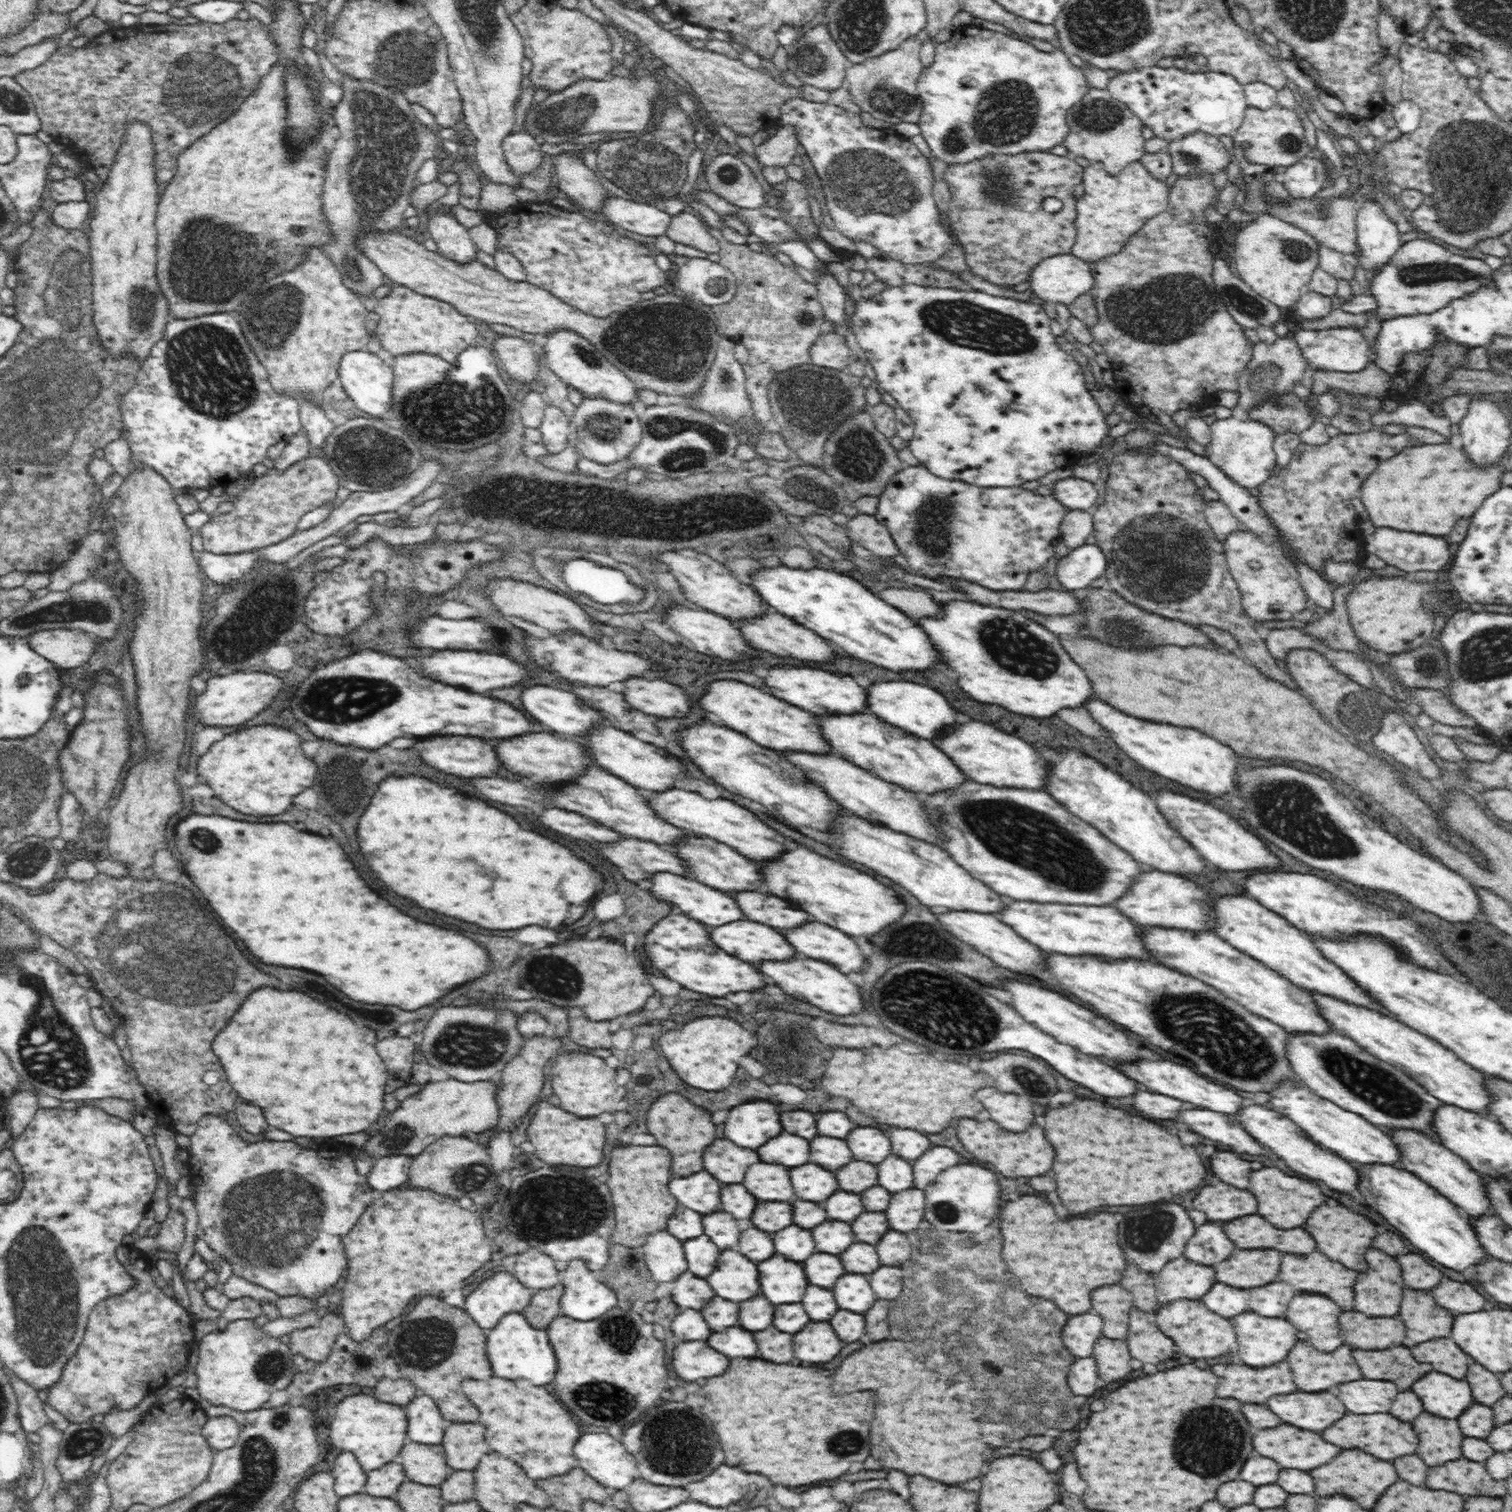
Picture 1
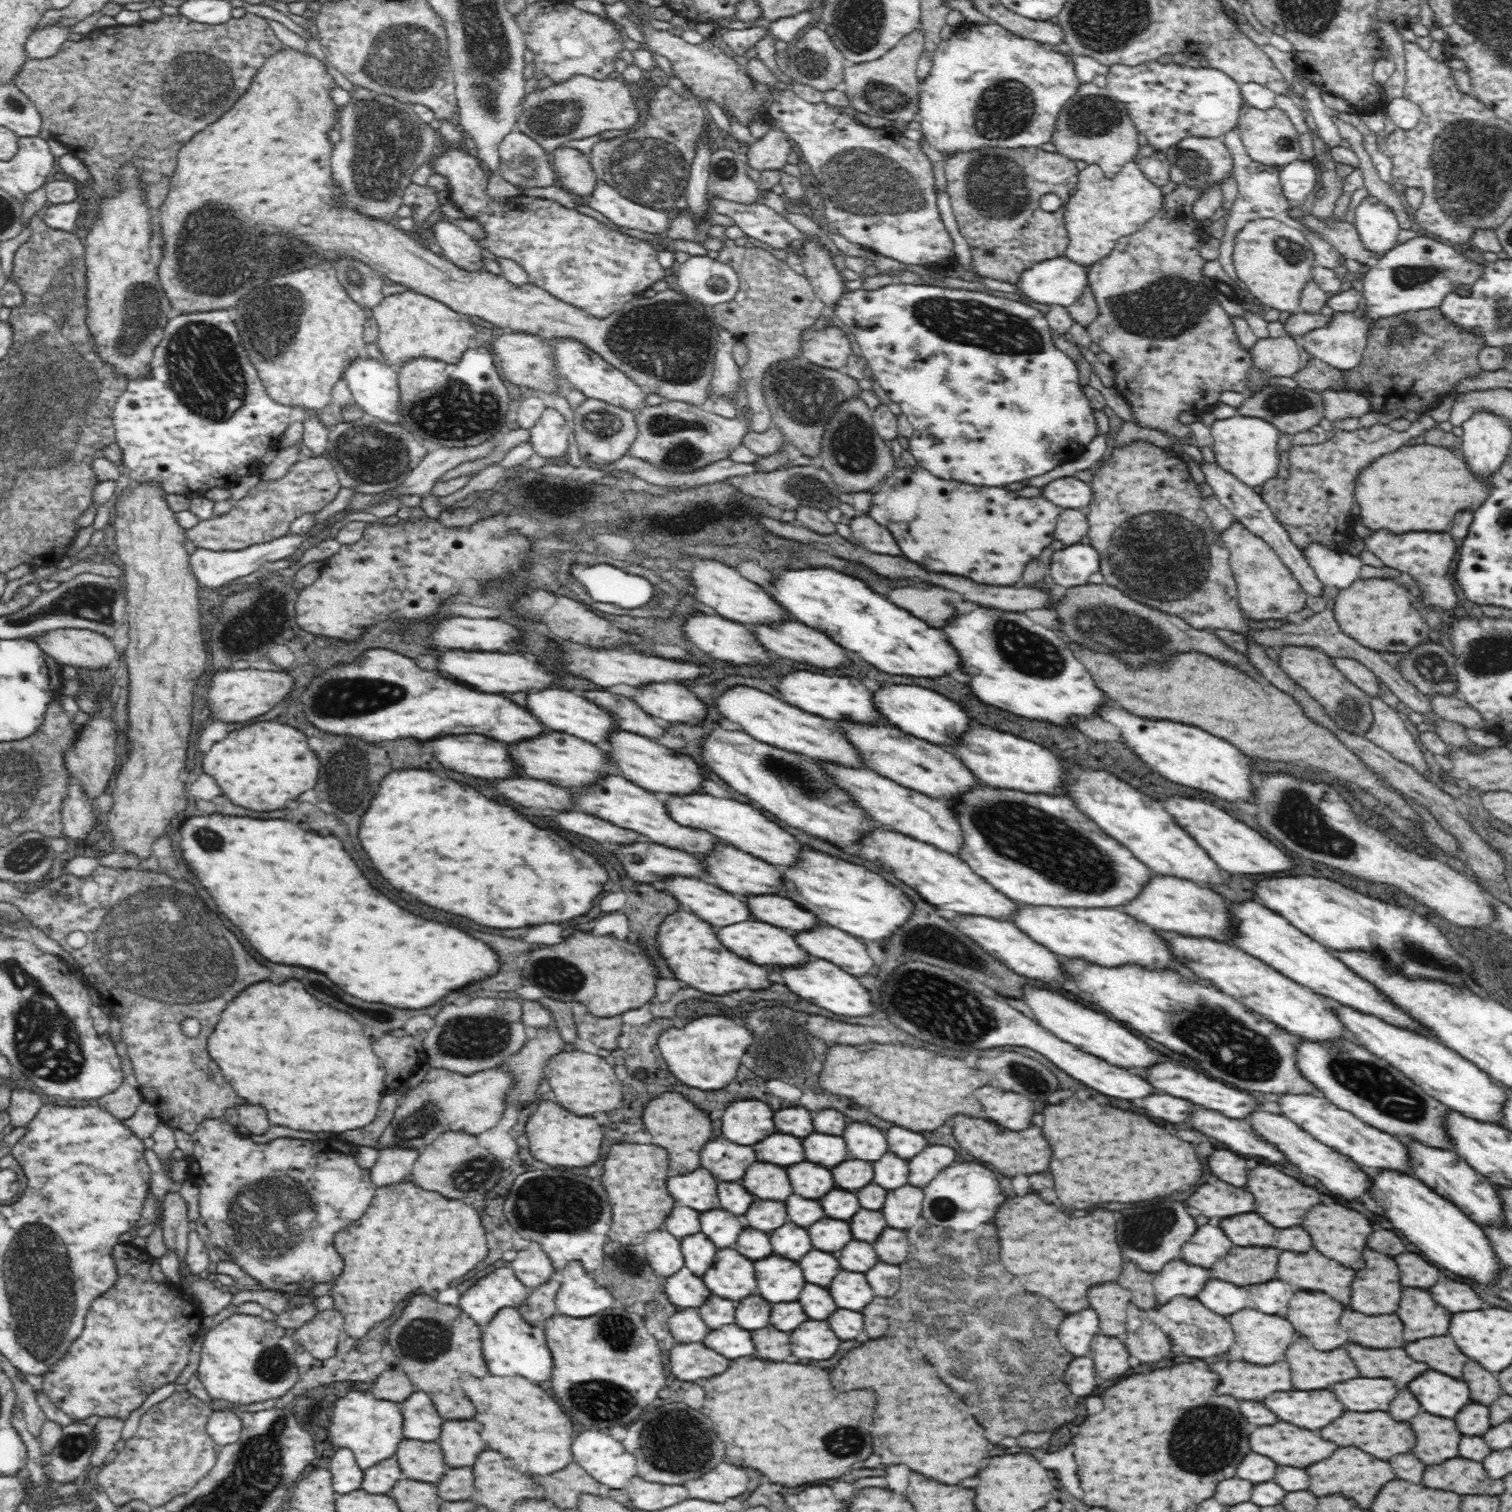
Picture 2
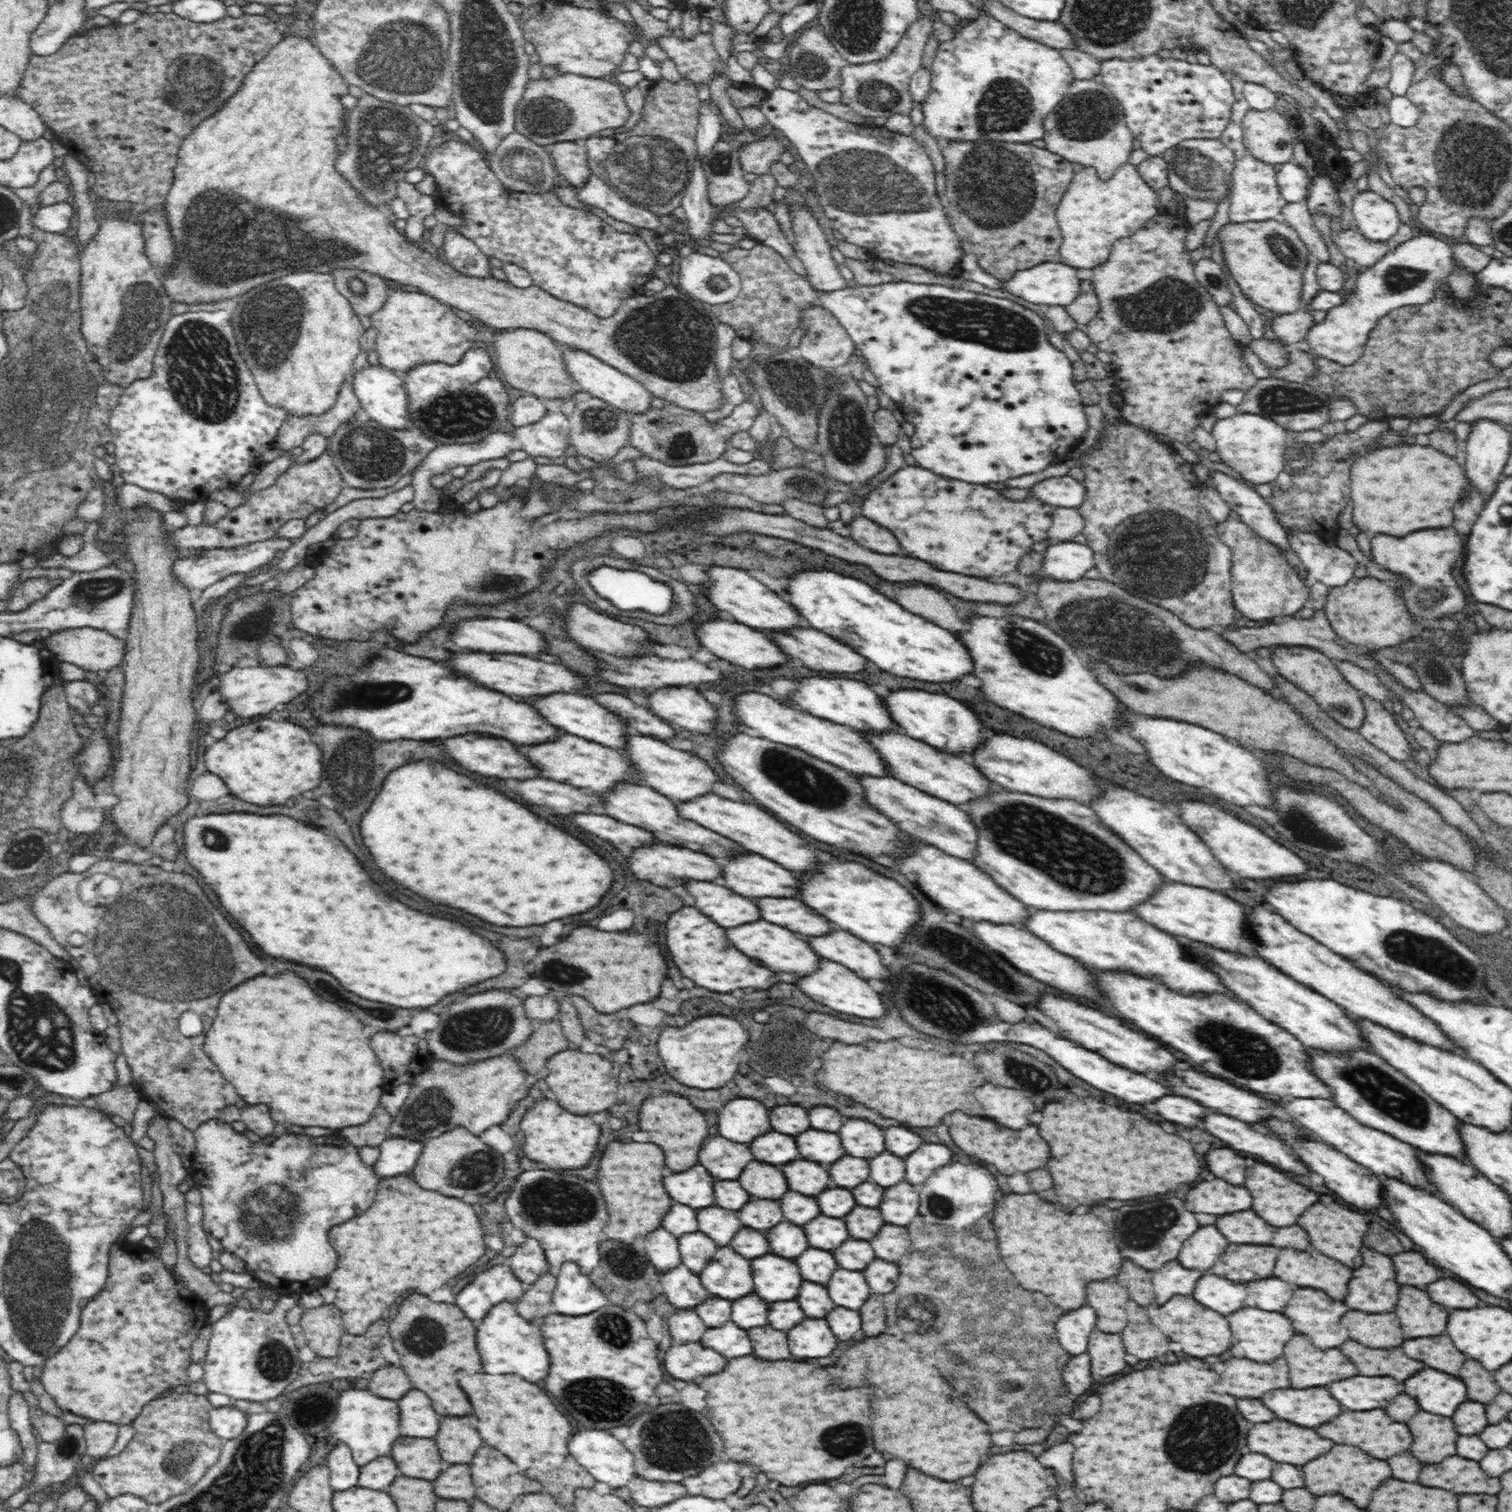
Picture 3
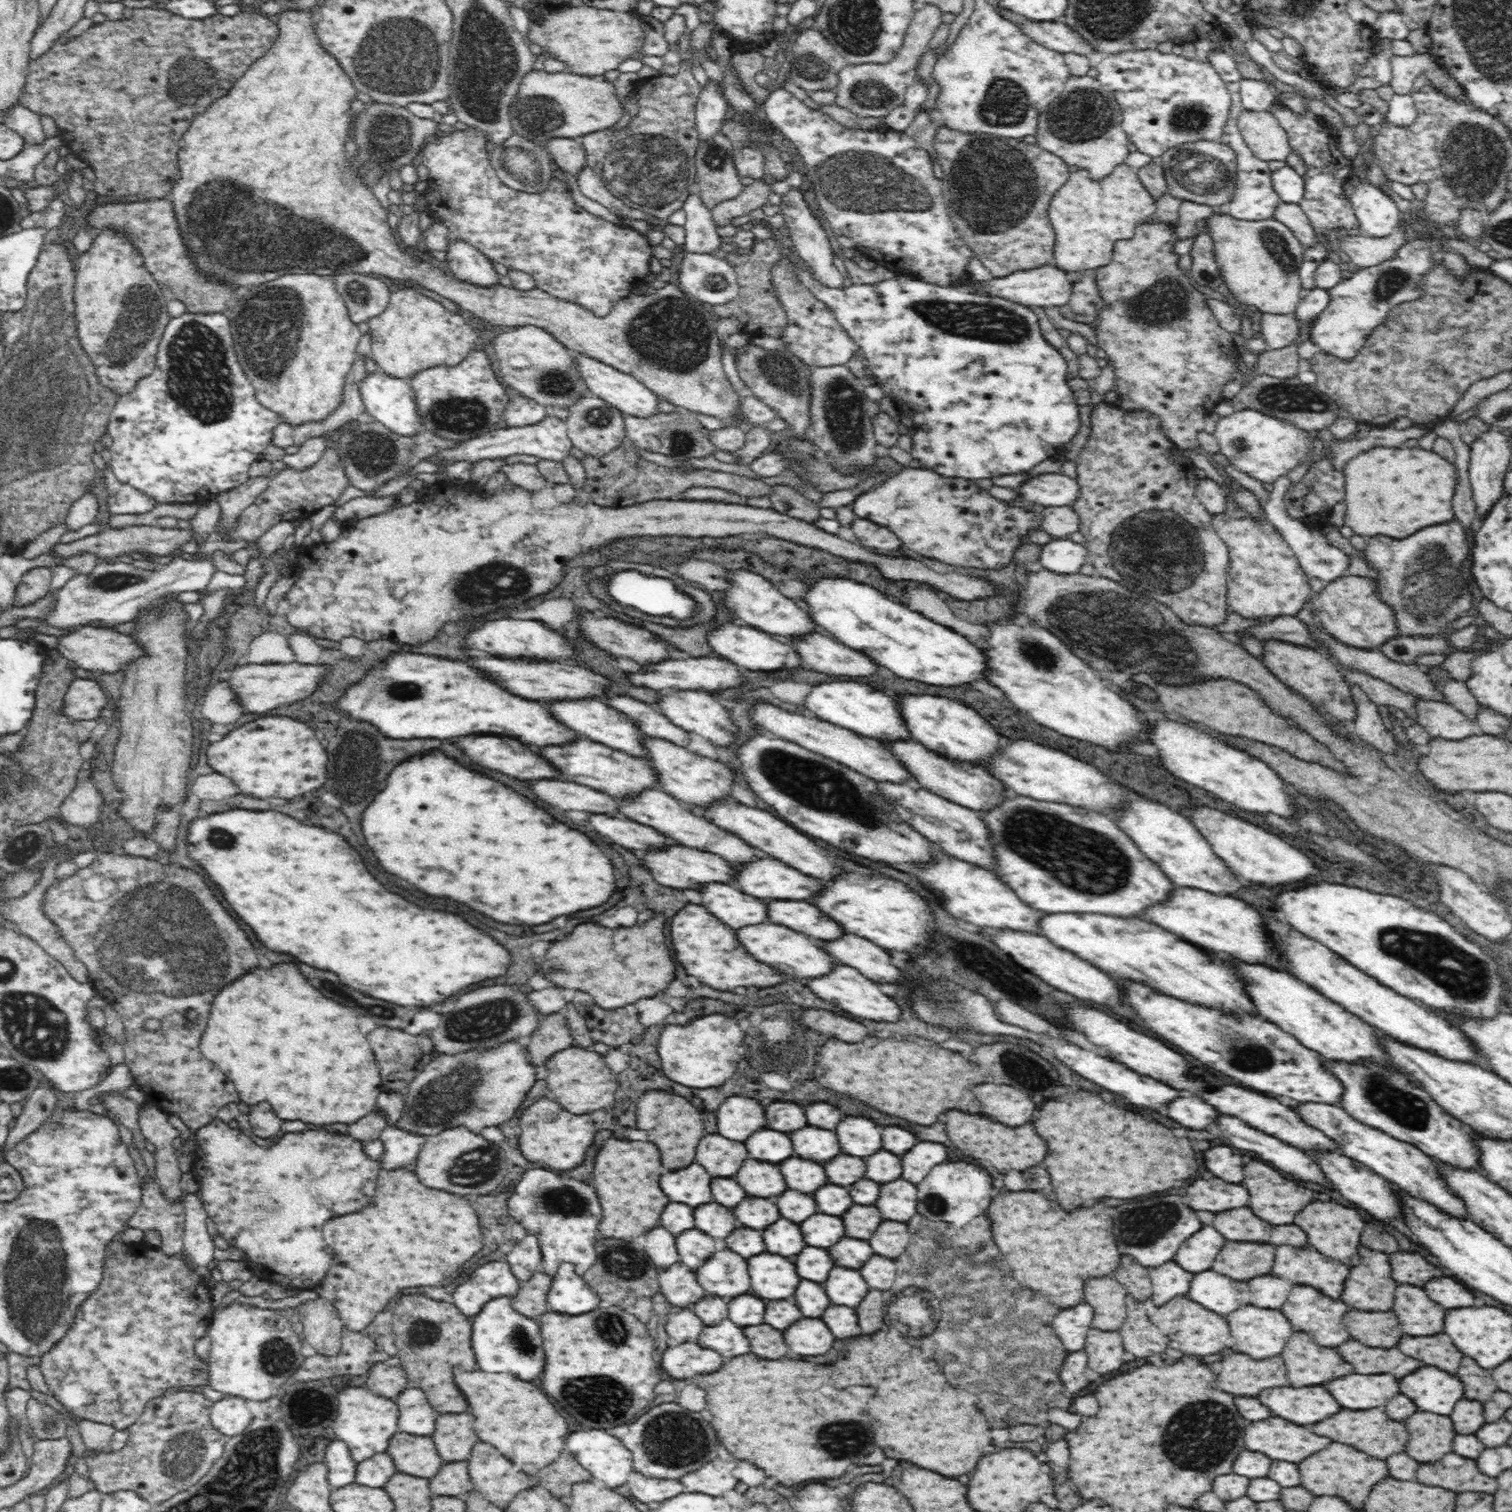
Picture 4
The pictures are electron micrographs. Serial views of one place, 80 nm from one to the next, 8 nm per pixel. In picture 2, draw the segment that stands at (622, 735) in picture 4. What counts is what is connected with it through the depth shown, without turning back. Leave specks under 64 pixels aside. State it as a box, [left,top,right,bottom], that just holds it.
[526,690,616,744]

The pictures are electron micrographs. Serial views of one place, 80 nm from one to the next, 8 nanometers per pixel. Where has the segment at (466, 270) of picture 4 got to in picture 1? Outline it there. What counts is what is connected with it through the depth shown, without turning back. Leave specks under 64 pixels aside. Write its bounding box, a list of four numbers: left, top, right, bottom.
[428,212,478,264]

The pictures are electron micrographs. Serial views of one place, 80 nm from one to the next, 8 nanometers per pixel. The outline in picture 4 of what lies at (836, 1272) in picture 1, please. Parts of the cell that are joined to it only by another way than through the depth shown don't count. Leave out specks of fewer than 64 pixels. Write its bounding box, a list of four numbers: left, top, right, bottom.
[794,1246,834,1282]

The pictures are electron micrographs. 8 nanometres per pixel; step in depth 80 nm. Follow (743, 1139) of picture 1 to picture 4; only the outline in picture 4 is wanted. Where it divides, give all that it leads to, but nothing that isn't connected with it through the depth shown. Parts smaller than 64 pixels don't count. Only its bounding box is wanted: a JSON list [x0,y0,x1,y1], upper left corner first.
[716,1096,766,1142]

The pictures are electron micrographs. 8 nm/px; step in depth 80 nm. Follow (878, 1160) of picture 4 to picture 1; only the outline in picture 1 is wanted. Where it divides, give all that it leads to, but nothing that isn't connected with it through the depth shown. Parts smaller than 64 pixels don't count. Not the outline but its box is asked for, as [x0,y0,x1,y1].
[876,1153,913,1193]

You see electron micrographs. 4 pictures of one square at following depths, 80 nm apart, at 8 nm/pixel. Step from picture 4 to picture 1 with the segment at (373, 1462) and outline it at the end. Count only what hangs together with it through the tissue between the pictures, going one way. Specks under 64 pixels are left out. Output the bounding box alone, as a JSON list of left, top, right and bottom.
[363,1461,408,1498]

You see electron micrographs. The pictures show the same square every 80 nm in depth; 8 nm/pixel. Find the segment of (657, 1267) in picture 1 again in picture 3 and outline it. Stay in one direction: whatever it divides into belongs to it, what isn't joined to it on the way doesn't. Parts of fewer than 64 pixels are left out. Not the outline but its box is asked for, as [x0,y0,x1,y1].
[644,1227,681,1272]

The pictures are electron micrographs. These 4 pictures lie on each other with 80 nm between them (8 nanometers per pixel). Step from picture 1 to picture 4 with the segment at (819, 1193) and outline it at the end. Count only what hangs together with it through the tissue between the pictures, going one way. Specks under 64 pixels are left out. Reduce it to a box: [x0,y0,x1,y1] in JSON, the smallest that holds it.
[778,1158,828,1194]

